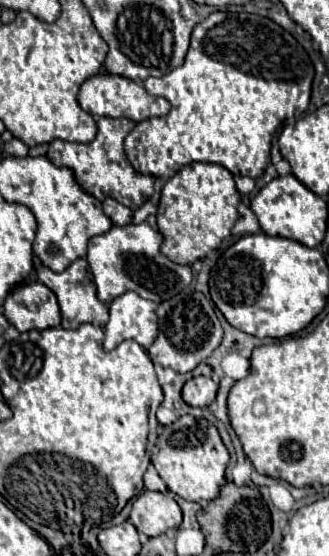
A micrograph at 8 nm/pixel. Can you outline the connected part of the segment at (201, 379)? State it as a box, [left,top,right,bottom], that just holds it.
[183,376,219,406]

